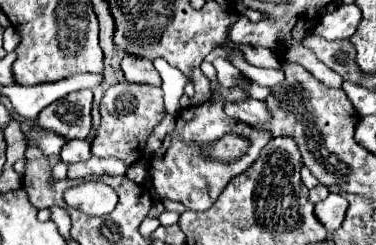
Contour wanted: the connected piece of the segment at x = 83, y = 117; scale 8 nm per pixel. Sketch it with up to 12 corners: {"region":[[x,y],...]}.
{"region":[[78,90],[46,106],[38,124],[66,140],[92,128],[92,90]]}

